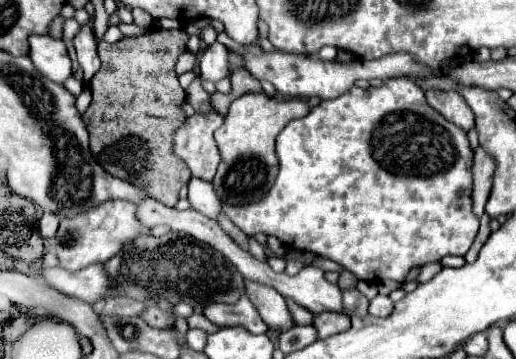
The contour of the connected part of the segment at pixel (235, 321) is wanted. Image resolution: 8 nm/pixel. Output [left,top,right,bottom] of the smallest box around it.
[204,295,268,333]

